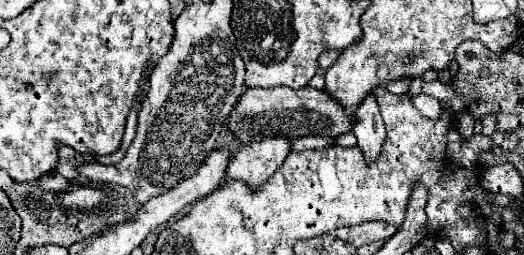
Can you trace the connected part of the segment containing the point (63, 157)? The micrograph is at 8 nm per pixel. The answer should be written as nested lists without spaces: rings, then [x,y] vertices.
[[[59,143],[59,145],[57,145],[57,155],[59,155],[59,161],[57,161],[55,173],[63,175],[63,177],[67,177],[67,179],[77,179],[79,175],[77,175],[77,171],[75,171],[75,167],[77,167],[79,163],[83,163],[81,153],[75,151],[73,147],[65,145],[65,143]]]

